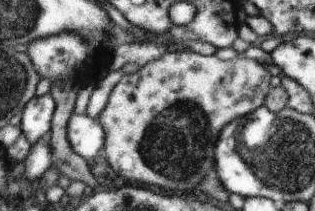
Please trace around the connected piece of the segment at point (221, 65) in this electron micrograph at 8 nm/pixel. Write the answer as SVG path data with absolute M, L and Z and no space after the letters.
M187 50L167 52L161 59L144 65L132 74L125 74L113 88L100 124L106 131L105 159L123 177L149 187L167 191L193 191L215 173L215 147L225 126L259 109L267 97L271 75L259 60L236 57L230 60L201 55Z

